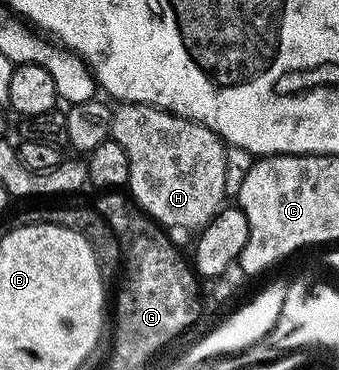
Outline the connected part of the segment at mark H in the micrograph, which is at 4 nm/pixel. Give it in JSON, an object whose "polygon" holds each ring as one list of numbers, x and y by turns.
{"polygon":[[122,104,112,110,109,137,127,151,129,164,128,196,136,201,147,216,153,218,166,230,204,229,207,222,226,204,225,180,227,179,227,163,225,162,226,144,211,132,206,125,198,121,188,121,185,117,177,117,165,109,156,109,154,105]]}

